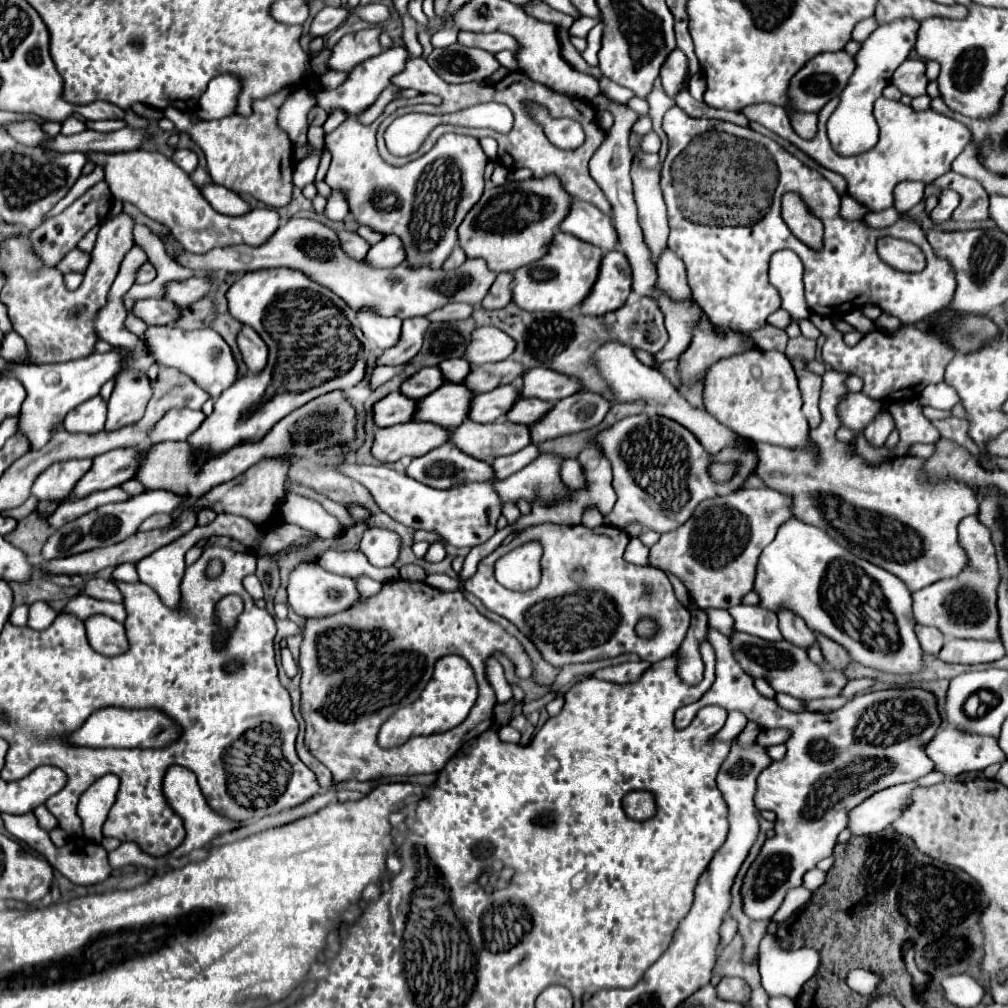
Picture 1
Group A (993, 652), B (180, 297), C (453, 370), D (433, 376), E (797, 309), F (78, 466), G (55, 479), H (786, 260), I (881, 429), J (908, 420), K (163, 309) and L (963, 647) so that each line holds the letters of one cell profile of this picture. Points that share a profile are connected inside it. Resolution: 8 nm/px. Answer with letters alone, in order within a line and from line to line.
A L
B
C
D
E H
F G
I
J
K

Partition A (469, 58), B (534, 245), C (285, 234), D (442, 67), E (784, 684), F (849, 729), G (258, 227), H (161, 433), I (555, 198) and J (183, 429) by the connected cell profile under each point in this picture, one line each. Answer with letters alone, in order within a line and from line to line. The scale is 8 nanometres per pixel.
A D
B I
C
E
F
G
H J

